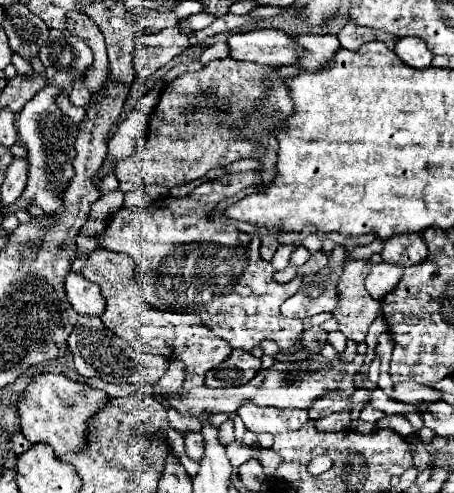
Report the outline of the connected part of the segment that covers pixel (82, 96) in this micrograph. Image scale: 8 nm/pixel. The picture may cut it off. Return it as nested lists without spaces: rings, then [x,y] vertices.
[[[80,77],[78,81],[74,81],[74,89],[72,89],[72,93],[68,95],[68,99],[70,99],[70,103],[76,105],[76,107],[88,107],[88,103],[90,103],[90,99],[92,99],[92,93],[84,87],[84,77]]]

